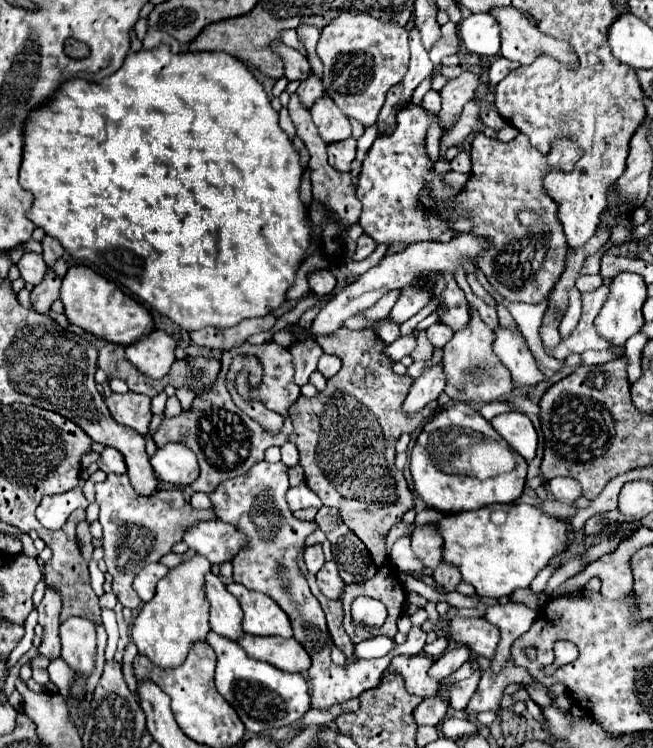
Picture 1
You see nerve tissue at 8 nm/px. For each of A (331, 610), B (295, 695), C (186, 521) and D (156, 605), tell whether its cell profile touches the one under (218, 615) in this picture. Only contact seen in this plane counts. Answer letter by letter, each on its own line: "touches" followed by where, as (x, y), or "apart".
A: apart
B: touches (223, 637)
C: apart
D: touches (207, 600)

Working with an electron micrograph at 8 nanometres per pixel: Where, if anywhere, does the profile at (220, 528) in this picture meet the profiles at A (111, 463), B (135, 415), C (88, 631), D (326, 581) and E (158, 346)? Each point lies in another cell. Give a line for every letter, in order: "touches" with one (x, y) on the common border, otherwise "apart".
A: apart
B: apart
C: apart
D: apart
E: apart

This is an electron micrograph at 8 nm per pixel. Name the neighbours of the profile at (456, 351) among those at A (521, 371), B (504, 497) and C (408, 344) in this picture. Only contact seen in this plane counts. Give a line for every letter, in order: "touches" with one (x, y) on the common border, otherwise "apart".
A: touches (502, 362)
B: touches (465, 402)
C: apart

